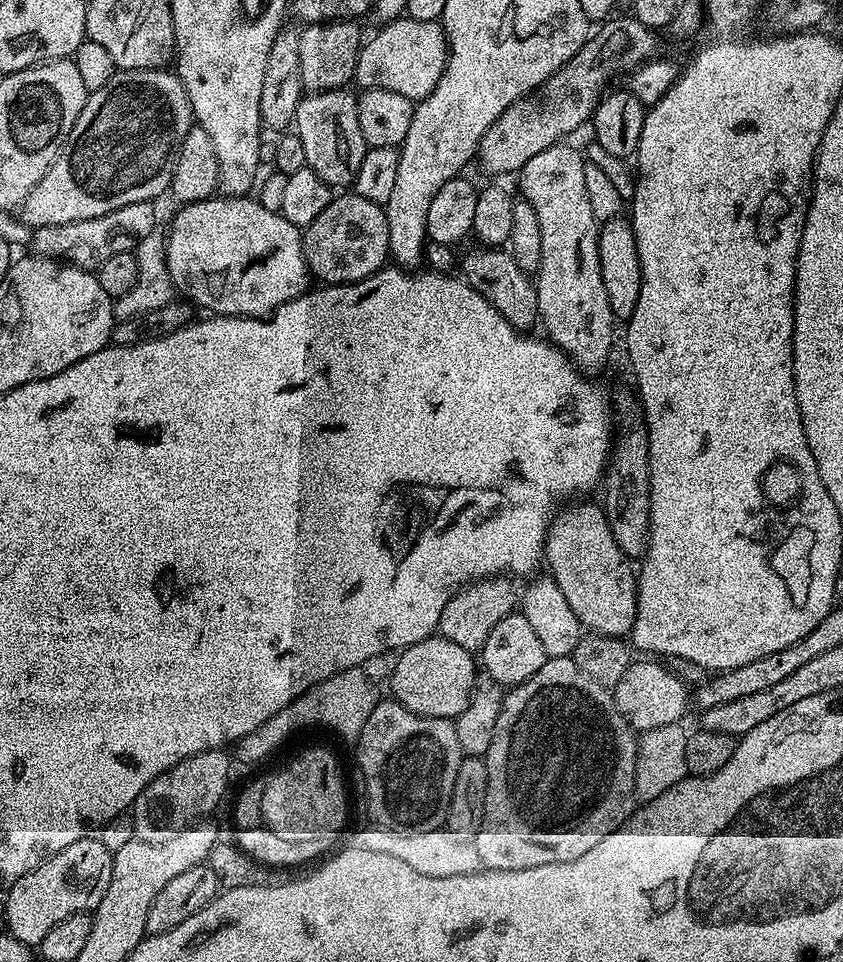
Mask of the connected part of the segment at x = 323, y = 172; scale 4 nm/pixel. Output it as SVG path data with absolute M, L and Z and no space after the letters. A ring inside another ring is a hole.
M348 90L314 92L305 95L296 108L294 131L306 149L306 165L330 186L351 185L358 166L362 166L366 145L362 126L358 126L356 101L357 97L351 96Z

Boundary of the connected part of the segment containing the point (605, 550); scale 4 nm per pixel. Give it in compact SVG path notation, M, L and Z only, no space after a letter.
M584 502L561 507L552 518L552 524L548 527L548 538L544 542L546 568L547 564L549 568L547 571L558 586L558 590L562 590L578 622L589 633L597 636L627 637L636 621L637 573L628 565L631 564L629 557L625 556L618 542L614 542L614 534L610 530L610 522L606 518L603 507L599 503L580 503Z

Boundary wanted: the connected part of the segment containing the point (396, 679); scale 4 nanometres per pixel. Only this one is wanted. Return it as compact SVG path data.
M433 634L403 649L396 658L396 665L392 668L391 695L399 704L406 706L406 710L443 720L452 720L466 710L478 679L478 660L473 653L444 636Z

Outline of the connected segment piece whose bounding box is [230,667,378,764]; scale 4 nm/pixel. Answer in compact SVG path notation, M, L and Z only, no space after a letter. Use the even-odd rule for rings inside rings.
M359 667L336 672L330 679L316 684L308 692L303 692L297 700L291 700L285 708L278 710L274 718L258 726L258 730L235 741L230 752L231 759L240 764L260 764L271 752L278 751L299 728L312 728L315 724L333 728L338 735L355 741L362 734L362 726L366 726L366 718L374 714L374 706L378 702L376 684L364 671L363 667Z

